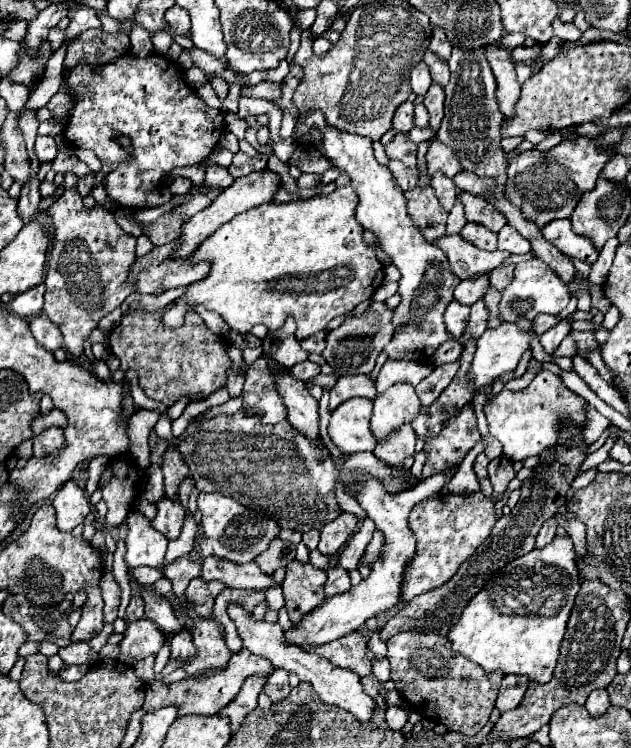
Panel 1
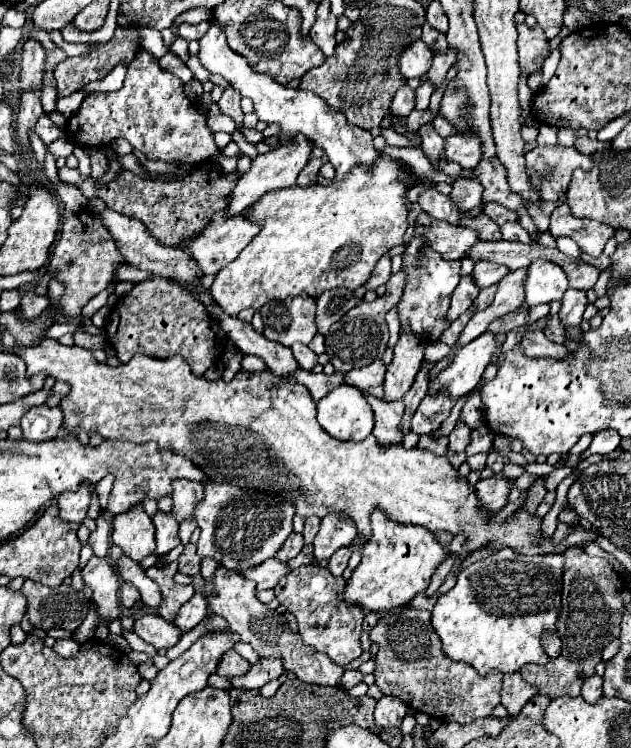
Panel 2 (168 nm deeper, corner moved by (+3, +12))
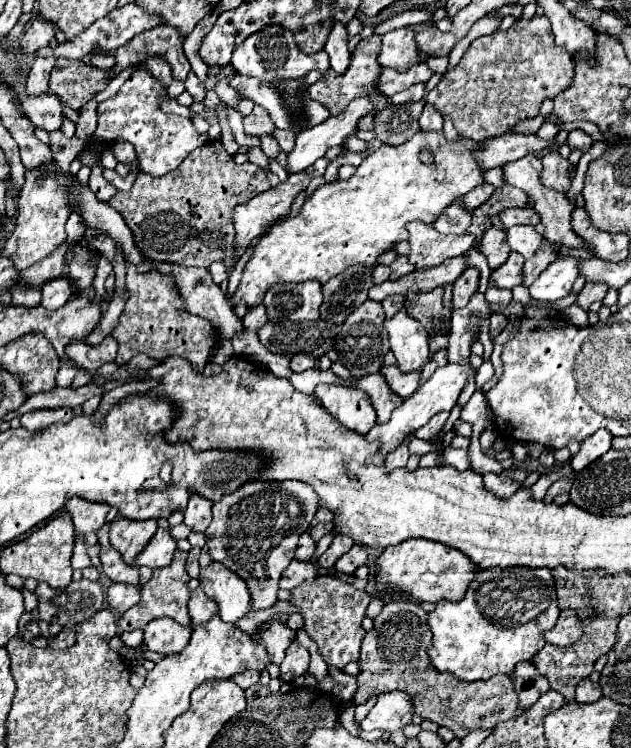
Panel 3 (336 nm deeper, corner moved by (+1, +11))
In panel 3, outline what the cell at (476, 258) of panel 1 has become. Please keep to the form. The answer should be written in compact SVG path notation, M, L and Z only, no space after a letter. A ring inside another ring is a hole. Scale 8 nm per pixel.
M415 221L407 225L409 231L409 261L417 269L427 269L441 265L445 259L457 257L467 253L473 247L475 237L471 233L465 235L443 235L435 231L433 225L427 225L423 221Z

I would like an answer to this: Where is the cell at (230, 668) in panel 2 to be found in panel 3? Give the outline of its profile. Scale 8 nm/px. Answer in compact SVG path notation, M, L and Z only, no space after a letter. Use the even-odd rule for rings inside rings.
M245 671L245 673L237 673L235 677L231 677L233 683L237 683L241 689L247 689L249 685L259 681L259 671Z

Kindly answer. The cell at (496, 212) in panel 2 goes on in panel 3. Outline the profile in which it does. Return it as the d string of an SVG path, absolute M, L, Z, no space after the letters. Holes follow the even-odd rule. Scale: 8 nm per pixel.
M531 207L523 209L505 209L499 213L499 219L503 221L503 227L509 229L513 225L537 225L539 217L533 213Z

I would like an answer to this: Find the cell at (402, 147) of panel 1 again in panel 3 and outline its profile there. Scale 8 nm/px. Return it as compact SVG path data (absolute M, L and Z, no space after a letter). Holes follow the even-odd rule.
M547 17L517 19L507 31L475 39L459 65L443 75L439 85L427 93L425 103L449 117L459 135L473 141L505 135L525 117L539 115L541 101L555 97L571 83L573 59L553 43Z

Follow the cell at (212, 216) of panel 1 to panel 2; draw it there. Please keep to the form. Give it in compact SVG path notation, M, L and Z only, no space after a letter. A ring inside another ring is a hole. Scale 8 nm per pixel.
M295 136L289 144L283 144L283 146L275 148L273 152L259 154L257 158L253 158L251 170L239 178L235 190L231 192L229 206L227 206L229 216L235 216L237 212L241 214L247 206L251 206L255 200L259 200L265 192L295 186L295 178L297 178L297 174L305 168L305 164L309 162L311 150L313 150L313 144L309 144L309 140L305 140L305 136Z

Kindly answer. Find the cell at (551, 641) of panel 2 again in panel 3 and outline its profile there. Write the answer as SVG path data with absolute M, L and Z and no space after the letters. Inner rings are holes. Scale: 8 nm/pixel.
M565 609L561 611L555 627L547 629L543 637L545 637L545 643L559 647L559 649L567 649L581 637L581 633L583 633L581 621L577 619L577 613L573 609Z

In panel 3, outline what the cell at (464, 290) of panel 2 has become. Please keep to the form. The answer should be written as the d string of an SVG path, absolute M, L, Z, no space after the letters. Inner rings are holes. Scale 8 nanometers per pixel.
M475 267L465 269L453 287L453 309L465 307L471 295L477 291L477 287L479 287L479 271Z

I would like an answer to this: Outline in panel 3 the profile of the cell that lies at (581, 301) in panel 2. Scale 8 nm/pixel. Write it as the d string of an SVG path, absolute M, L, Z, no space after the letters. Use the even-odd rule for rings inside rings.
M585 283L583 289L579 291L575 303L577 303L579 307L583 307L585 311L589 311L591 303L595 303L595 301L603 301L607 289L609 289L609 287L607 287L605 283Z

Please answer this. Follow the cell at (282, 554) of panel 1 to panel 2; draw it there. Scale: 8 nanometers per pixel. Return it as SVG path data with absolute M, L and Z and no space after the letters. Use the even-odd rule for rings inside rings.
M293 532L293 534L287 538L285 546L277 552L277 560L281 560L281 562L289 562L291 558L295 558L295 556L303 550L303 546L305 546L303 536L297 534L297 532Z

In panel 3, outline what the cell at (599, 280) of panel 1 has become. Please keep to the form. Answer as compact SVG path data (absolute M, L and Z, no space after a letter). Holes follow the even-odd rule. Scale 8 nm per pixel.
M515 225L507 229L507 241L509 241L511 251L517 251L527 259L527 257L533 257L535 251L545 243L545 237L539 235L529 225Z

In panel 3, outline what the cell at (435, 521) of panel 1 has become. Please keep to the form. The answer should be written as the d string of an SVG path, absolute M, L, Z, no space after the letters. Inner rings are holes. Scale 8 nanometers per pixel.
M485 473L483 483L485 483L485 489L491 491L499 499L509 499L521 487L521 483L511 481L505 475L495 475L495 473Z

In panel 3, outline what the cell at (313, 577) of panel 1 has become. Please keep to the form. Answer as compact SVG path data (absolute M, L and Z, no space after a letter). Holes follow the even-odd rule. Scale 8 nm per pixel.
M319 575L311 583L303 581L291 591L291 599L289 599L291 605L299 607L299 613L303 615L305 621L305 631L317 643L321 657L325 659L327 655L325 663L337 669L343 669L351 661L359 661L359 649L365 637L361 621L365 617L365 609L369 601L371 595L367 591L359 591L351 583L331 575Z

